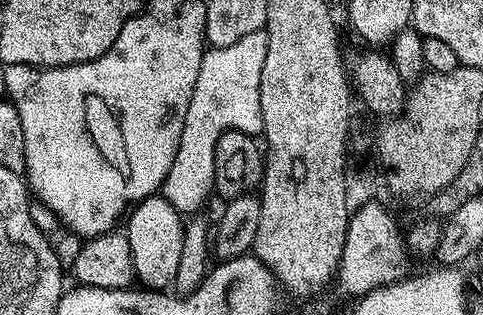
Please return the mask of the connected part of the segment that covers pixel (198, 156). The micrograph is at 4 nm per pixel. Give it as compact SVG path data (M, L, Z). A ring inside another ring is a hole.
M265 30L247 33L235 45L226 47L209 47L203 61L199 65L199 77L195 77L195 89L191 93L191 105L187 105L187 117L183 121L183 137L179 137L179 149L175 153L175 161L171 161L171 169L165 178L160 194L183 217L193 217L209 195L214 194L213 178L215 177L215 145L224 131L242 131L254 137L260 136L265 129L259 85L263 77L263 61L267 61L267 41L269 35Z

